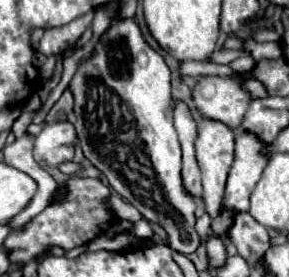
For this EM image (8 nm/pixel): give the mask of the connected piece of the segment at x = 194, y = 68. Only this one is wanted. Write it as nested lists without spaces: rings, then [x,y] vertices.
[[[181,62],[179,64],[181,76],[235,76],[229,66],[221,66],[215,62]]]

